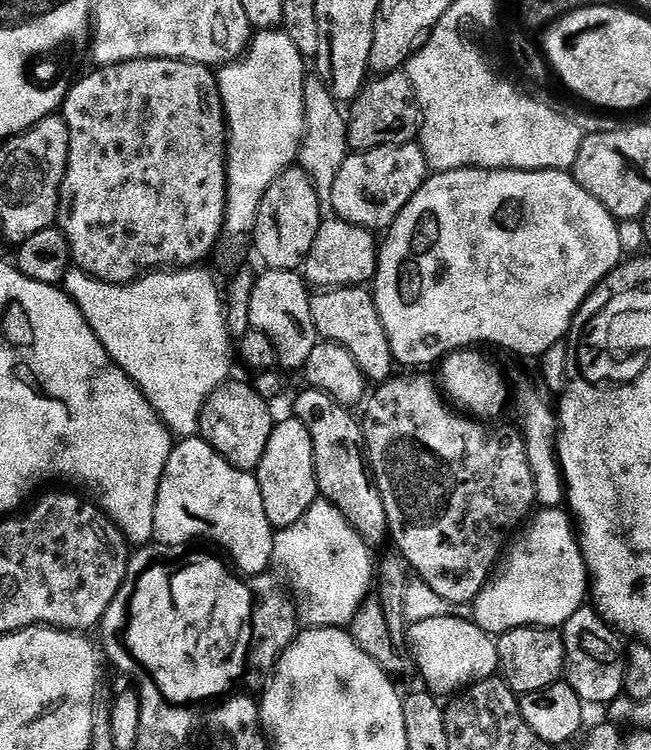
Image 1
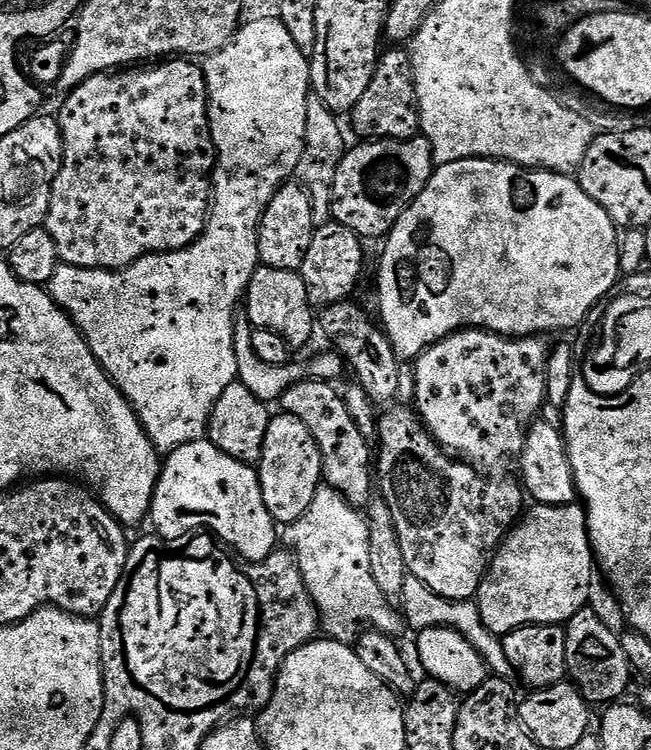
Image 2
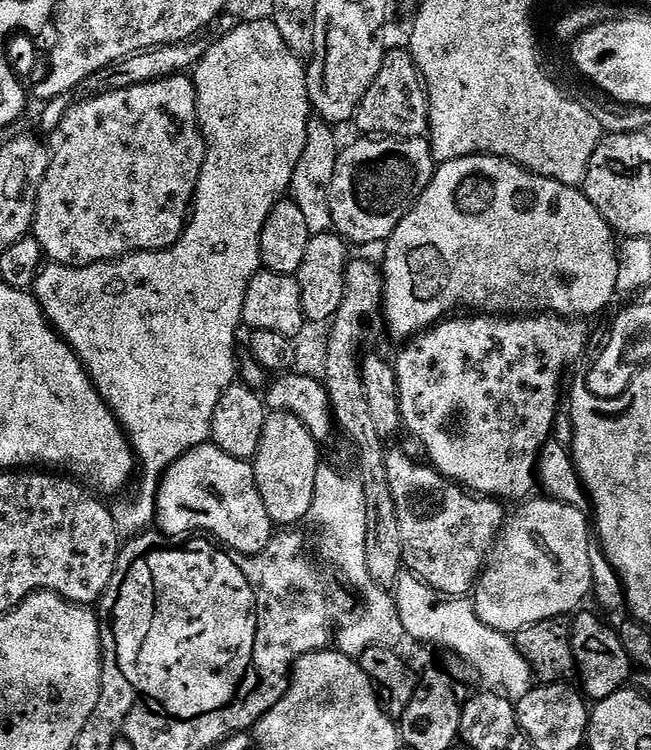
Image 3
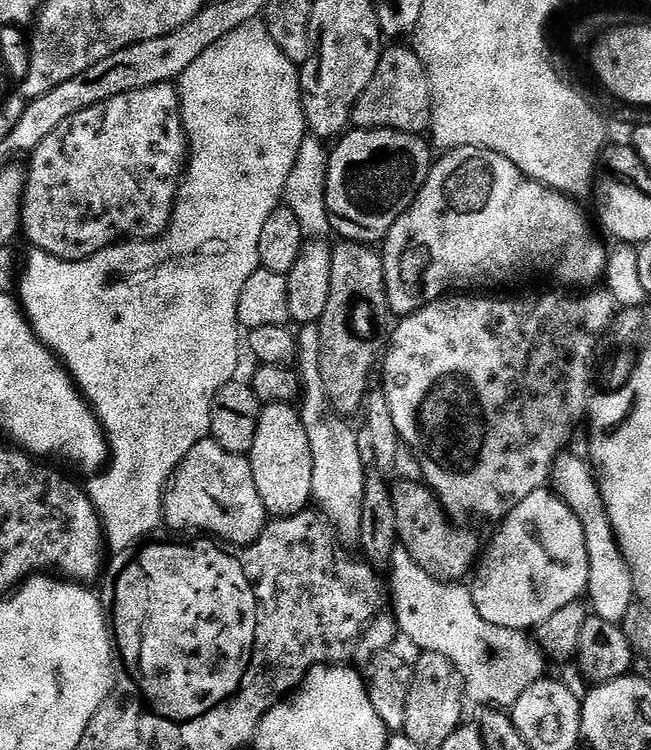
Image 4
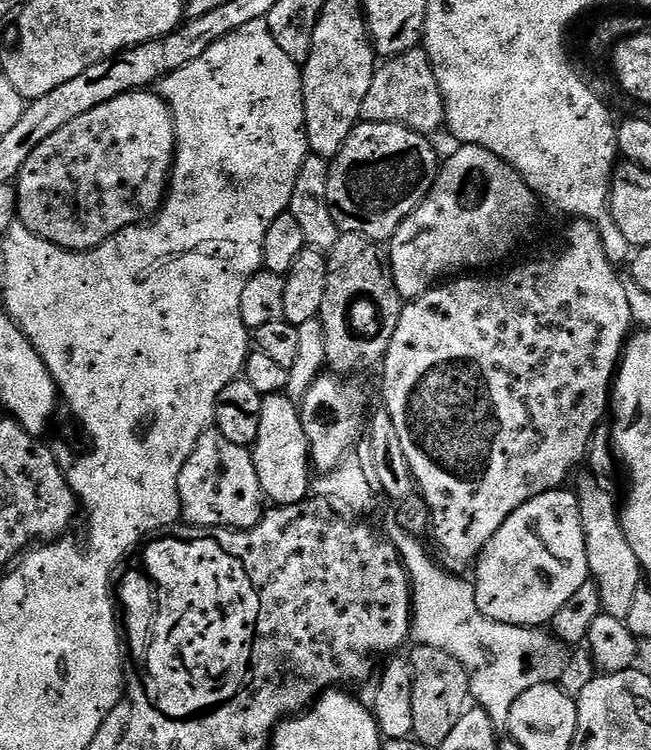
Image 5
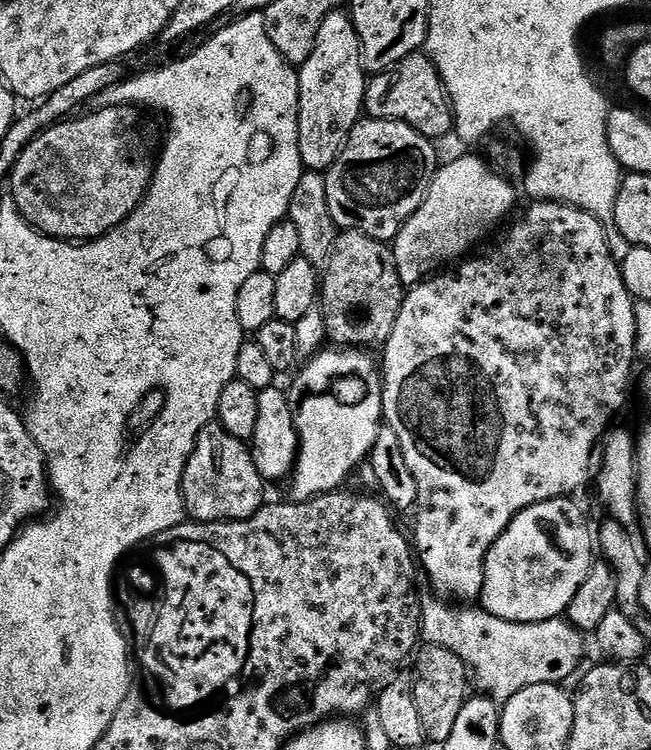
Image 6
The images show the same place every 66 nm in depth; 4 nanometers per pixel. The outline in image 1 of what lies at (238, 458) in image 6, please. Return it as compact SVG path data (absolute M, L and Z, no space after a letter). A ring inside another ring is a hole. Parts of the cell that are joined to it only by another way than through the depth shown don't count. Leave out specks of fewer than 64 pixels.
M184 438L173 447L162 474L162 482L158 486L154 530L155 539L161 544L187 544L195 541L195 536L206 536L214 543L221 544L231 563L246 576L262 574L274 564L272 555L276 532L266 518L266 506L262 506L262 490L255 475L238 470L230 462L226 462L226 458L218 455L203 438Z

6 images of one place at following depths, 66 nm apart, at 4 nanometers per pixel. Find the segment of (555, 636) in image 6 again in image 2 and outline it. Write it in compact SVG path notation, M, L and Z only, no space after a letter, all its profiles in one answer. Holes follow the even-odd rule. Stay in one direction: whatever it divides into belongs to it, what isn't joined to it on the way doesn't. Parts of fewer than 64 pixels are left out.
M410 574L406 578L406 586L402 586L399 603L404 604L402 615L404 623L409 629L454 628L484 655L484 659L488 661L489 669L497 677L504 678L509 675L510 665L504 653L503 639L485 626L480 617L480 609L472 600L447 600L442 598L438 594L434 594L434 590L427 588L417 576Z

